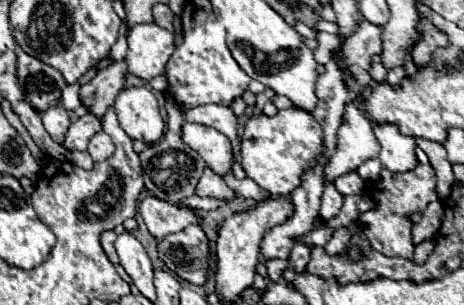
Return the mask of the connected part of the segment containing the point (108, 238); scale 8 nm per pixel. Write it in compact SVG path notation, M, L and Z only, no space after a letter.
M106 231L106 233L102 235L102 249L106 251L108 259L110 259L114 265L118 265L118 253L116 253L116 249L114 249L116 237L118 237L118 235L116 235L114 231Z

